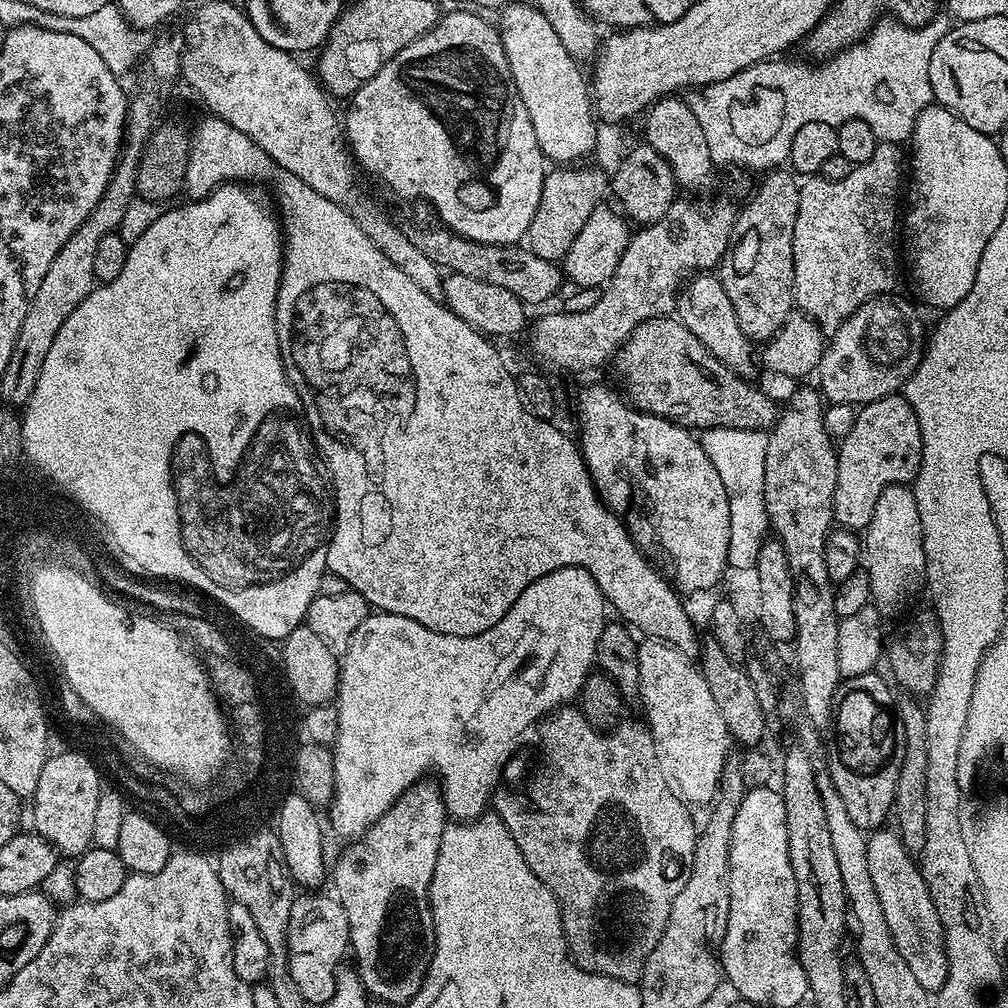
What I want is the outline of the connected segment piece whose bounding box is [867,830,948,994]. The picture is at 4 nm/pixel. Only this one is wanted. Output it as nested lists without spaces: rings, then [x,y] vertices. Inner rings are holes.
[[[873,831],[867,837],[870,879],[874,882],[879,901],[882,902],[882,911],[898,954],[902,956],[923,990],[935,994],[948,977],[948,951],[944,941],[944,927],[913,853],[906,850],[906,846],[900,840],[899,831],[884,831]]]

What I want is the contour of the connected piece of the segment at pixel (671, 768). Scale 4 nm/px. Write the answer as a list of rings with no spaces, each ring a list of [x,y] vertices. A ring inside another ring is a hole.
[[[644,638],[639,641],[638,660],[638,700],[644,707],[643,719],[654,738],[654,746],[658,754],[658,762],[662,766],[662,774],[670,786],[670,790],[689,806],[695,804],[711,805],[717,797],[720,787],[720,775],[724,770],[730,749],[730,737],[726,718],[722,718],[722,710],[718,710],[718,702],[710,695],[710,686],[706,686],[706,678],[700,673],[687,651],[668,644],[665,640]]]

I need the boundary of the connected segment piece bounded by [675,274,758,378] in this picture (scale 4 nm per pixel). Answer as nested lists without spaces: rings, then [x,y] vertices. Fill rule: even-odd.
[[[693,275],[681,287],[680,295],[676,298],[675,315],[684,323],[686,330],[690,330],[690,334],[694,334],[694,338],[698,338],[698,342],[702,342],[702,346],[706,346],[706,350],[710,350],[710,354],[714,354],[714,358],[722,362],[722,366],[726,366],[734,374],[752,378],[756,364],[758,368],[757,357],[756,360],[752,357],[754,344],[748,339],[742,326],[738,326],[738,314],[734,314],[734,305],[730,302],[719,275]]]

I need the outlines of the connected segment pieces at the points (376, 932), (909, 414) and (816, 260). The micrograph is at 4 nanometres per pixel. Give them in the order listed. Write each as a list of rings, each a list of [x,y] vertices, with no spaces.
[[[425,778],[411,784],[403,794],[370,825],[359,838],[351,841],[336,864],[334,895],[346,910],[351,955],[356,955],[354,970],[360,975],[364,991],[373,1001],[403,1006],[418,994],[432,961],[436,945],[432,908],[428,904],[430,882],[434,878],[434,862],[438,862],[438,846],[442,846],[444,828],[450,823],[444,806],[444,793],[435,779]]]
[[[903,394],[883,396],[863,405],[856,413],[850,434],[838,444],[838,482],[832,499],[835,523],[849,530],[864,530],[874,514],[879,495],[891,484],[907,485],[915,481],[921,462],[920,423],[912,403]]]
[[[877,143],[874,155],[870,162],[862,162],[855,165],[850,174],[841,180],[826,180],[823,176],[816,174],[811,178],[805,179],[800,184],[800,197],[798,198],[798,214],[794,218],[794,282],[792,283],[792,294],[794,304],[799,311],[806,313],[811,320],[823,328],[825,333],[831,334],[843,320],[850,318],[858,306],[862,306],[868,300],[876,296],[883,296],[891,293],[896,284],[896,228],[898,232],[898,216],[896,220],[896,211],[901,211],[902,200],[900,204],[900,175],[906,172],[906,156],[902,153],[901,145]]]

